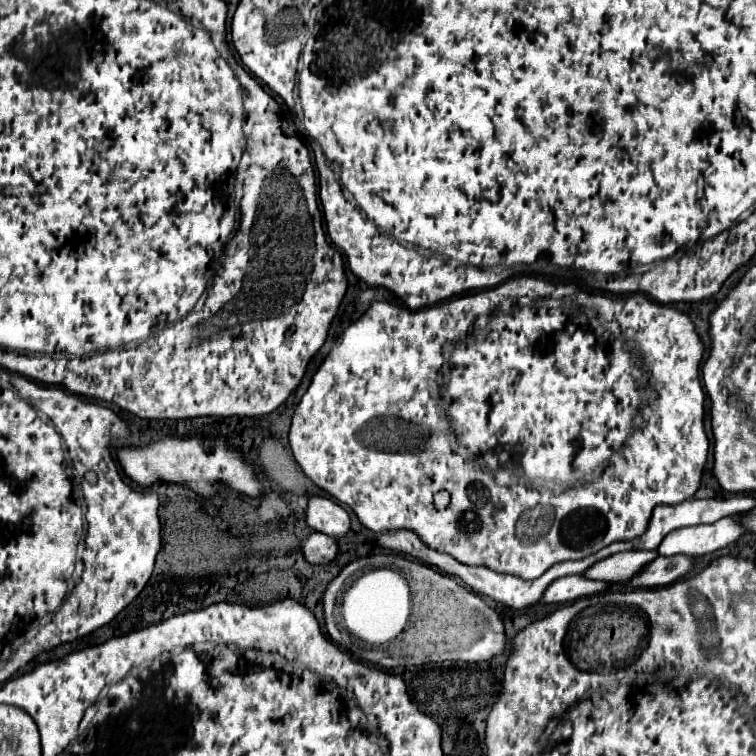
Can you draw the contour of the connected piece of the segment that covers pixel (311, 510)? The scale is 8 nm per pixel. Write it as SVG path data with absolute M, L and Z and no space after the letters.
M314 496L308 502L306 522L312 530L328 534L332 538L342 538L350 532L350 516L344 508L328 498Z

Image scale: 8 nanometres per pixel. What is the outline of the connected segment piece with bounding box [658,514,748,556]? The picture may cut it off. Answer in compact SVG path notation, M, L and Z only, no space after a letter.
M740 514L726 516L714 524L684 528L684 530L676 530L676 534L668 534L668 538L664 538L664 542L658 548L658 554L660 556L674 556L674 554L704 556L720 548L726 548L746 532L748 530L742 526Z

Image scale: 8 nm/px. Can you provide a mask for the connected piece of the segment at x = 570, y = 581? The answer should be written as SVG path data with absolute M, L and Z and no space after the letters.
M564 576L548 586L542 602L546 604L566 604L584 596L592 596L608 590L610 584L602 580L590 580L586 576Z

